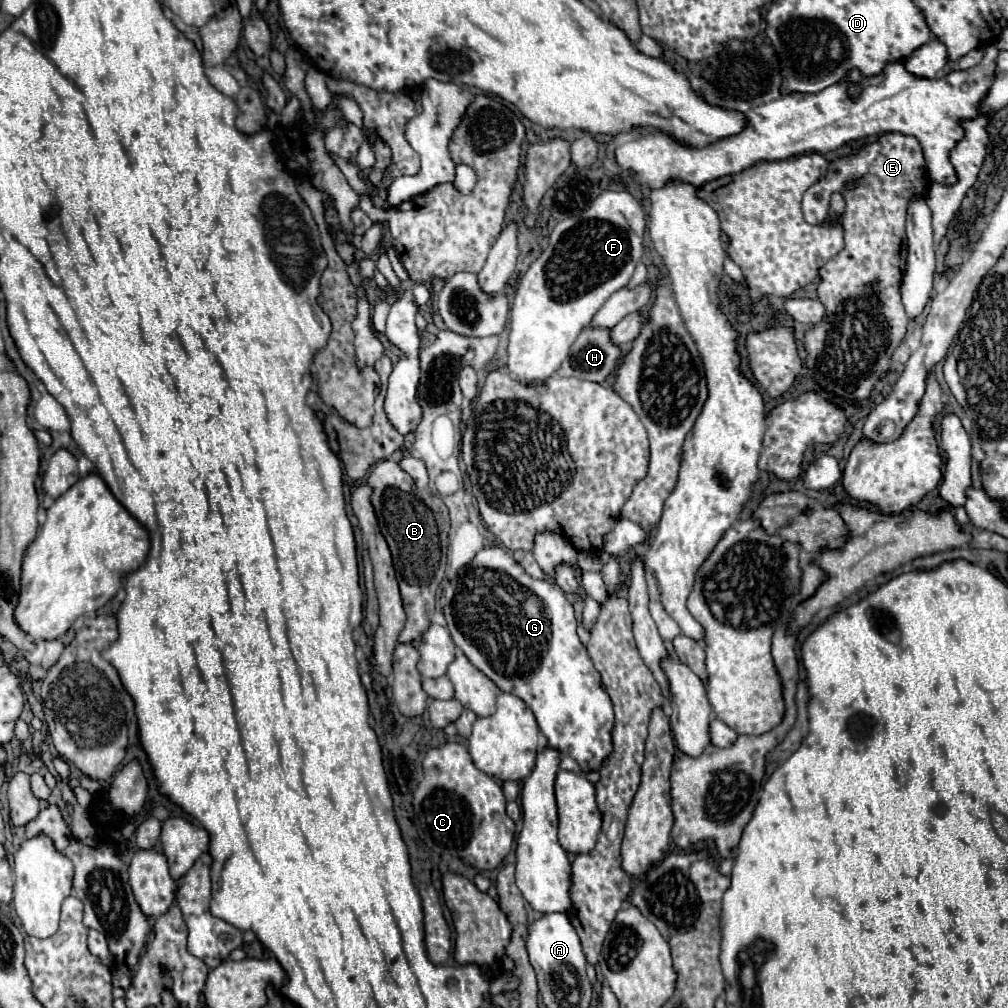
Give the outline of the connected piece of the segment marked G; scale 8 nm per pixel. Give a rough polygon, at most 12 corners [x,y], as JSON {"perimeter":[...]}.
{"perimeter":[[484,547],[444,587],[458,649],[582,773],[614,711],[554,581]]}

